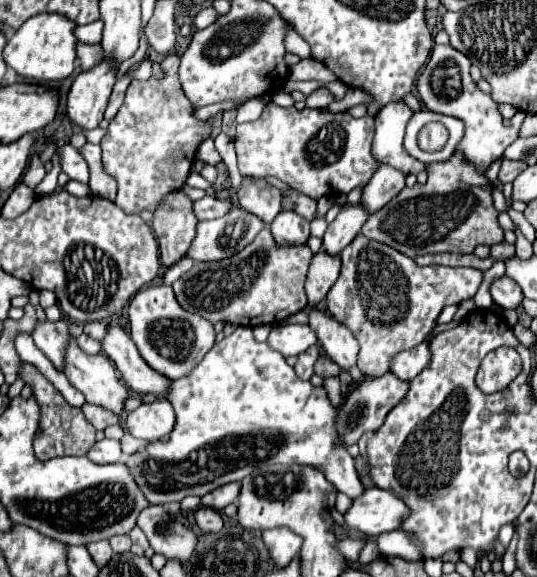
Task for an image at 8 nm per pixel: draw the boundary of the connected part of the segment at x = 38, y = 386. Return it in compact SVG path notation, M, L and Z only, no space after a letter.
M24 363L18 375L28 385L32 385L34 397L40 403L40 411L42 411L40 429L38 429L36 439L34 439L36 459L38 461L48 461L48 459L62 457L62 455L86 455L90 451L90 447L96 443L94 441L96 429L84 419L82 409L68 405L66 399L56 391L56 387L52 387L52 383L48 383L48 379L44 379L44 375L40 375L40 371L36 371L36 367L32 367L30 363Z

